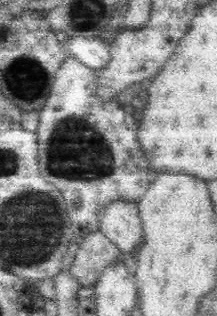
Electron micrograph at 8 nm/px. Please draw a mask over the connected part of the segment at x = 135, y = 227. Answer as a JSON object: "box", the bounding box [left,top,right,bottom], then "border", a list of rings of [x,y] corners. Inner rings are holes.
{"box":[96,201,142,253],"border":[[[114,201],[103,206],[96,227],[121,253],[134,252],[142,237],[140,216],[134,203]]]}

